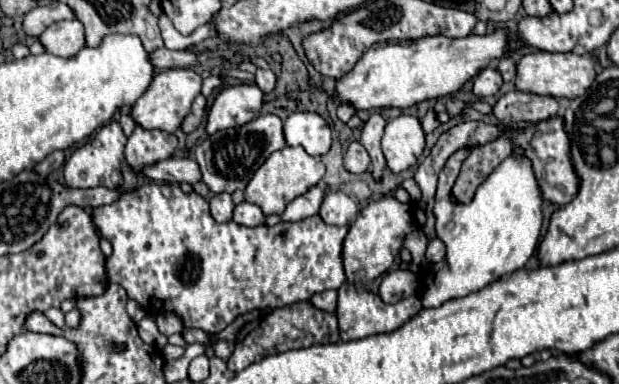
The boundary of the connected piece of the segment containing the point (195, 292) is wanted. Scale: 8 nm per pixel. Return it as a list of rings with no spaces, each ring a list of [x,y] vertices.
[[[145,184],[137,190],[125,192],[123,198],[119,198],[119,202],[109,204],[109,206],[101,206],[99,210],[93,210],[93,222],[97,224],[97,228],[101,230],[101,234],[111,242],[113,252],[107,258],[107,276],[111,282],[123,286],[127,290],[127,296],[137,300],[141,306],[151,308],[153,314],[159,312],[175,312],[185,328],[199,328],[207,334],[219,334],[221,330],[225,330],[237,316],[245,314],[245,312],[253,312],[253,310],[265,310],[265,308],[281,308],[293,302],[301,302],[301,300],[309,300],[313,294],[317,292],[325,292],[329,288],[339,288],[345,282],[345,272],[343,272],[343,264],[341,264],[341,244],[343,238],[347,234],[345,226],[329,226],[321,220],[321,216],[309,216],[305,220],[299,222],[279,222],[273,228],[269,226],[255,226],[255,228],[247,228],[247,226],[239,226],[233,220],[219,224],[211,218],[209,214],[209,204],[203,196],[199,196],[197,192],[189,192],[185,194],[179,184]]]

